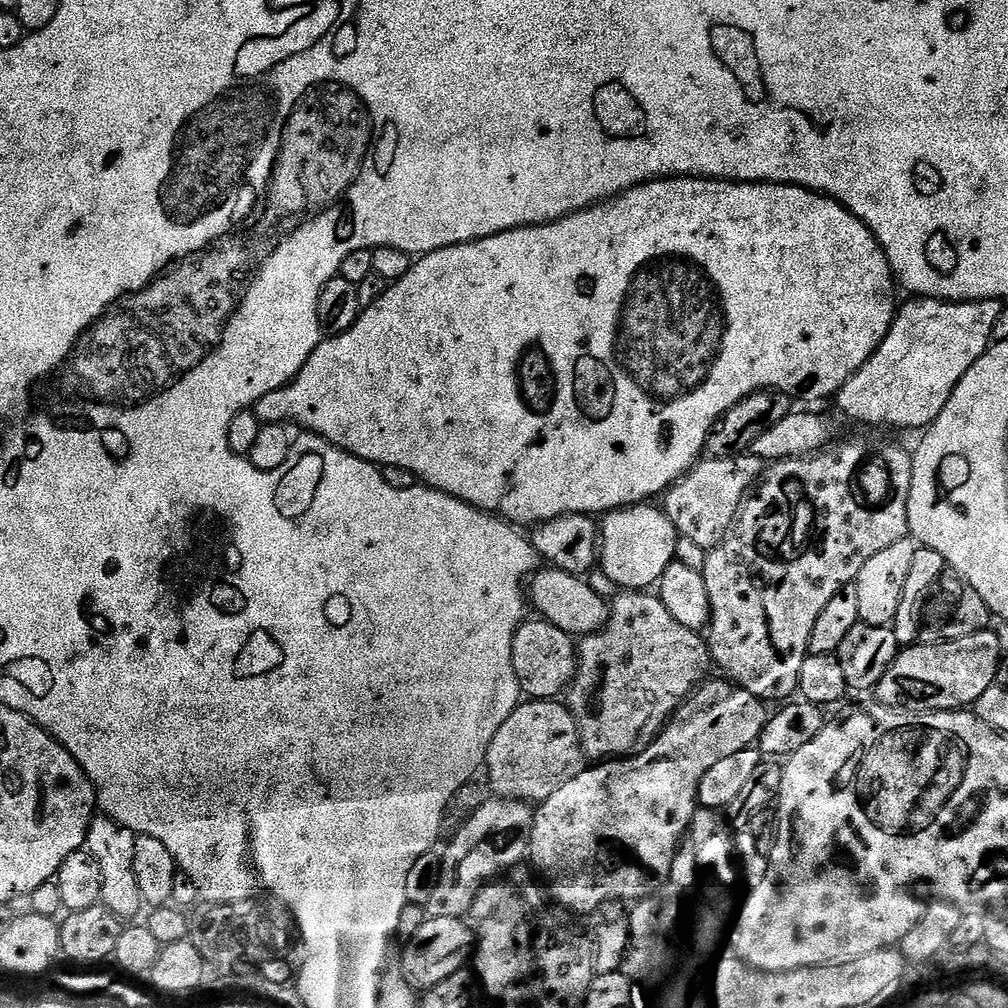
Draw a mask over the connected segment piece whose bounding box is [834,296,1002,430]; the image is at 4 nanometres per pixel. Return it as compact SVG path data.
M935 296L908 298L899 305L886 338L876 348L876 352L855 374L835 393L836 404L854 420L874 424L896 424L900 428L920 428L937 420L938 414L952 397L958 382L978 362L983 352L993 343L994 322L1002 307L999 299L994 300L948 300Z

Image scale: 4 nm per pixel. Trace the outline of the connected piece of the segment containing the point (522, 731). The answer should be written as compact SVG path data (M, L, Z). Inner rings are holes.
M556 698L525 699L498 726L483 759L488 764L488 780L492 783L488 784L497 797L539 802L550 798L560 784L576 775L581 767L580 759L585 759L586 753L580 745L580 731L571 708L558 701Z

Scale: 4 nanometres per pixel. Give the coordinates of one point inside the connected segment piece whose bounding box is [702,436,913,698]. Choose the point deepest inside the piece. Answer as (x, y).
(813, 520)

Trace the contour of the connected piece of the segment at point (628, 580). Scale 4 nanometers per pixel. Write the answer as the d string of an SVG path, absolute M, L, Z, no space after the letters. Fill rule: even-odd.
M637 502L613 508L598 528L598 564L620 590L644 590L662 578L666 566L677 559L678 533L672 520L659 507ZM652 584L652 585L648 585Z

